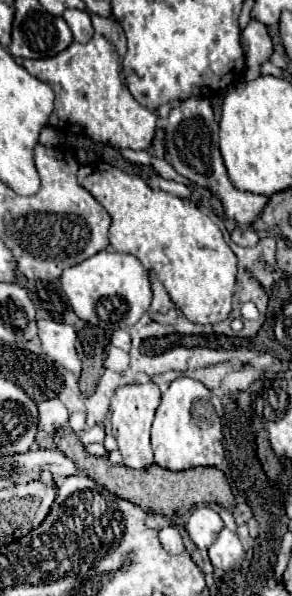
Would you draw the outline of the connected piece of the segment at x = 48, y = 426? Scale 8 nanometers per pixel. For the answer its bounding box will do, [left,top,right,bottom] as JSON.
[37,398,69,432]

